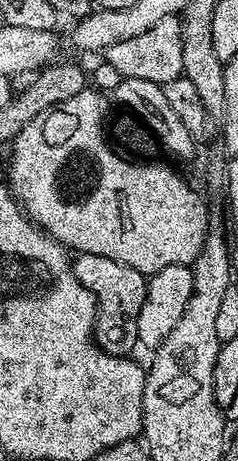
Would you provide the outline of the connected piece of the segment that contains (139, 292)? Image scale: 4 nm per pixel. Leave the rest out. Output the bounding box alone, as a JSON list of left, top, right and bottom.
[74,253,147,356]

